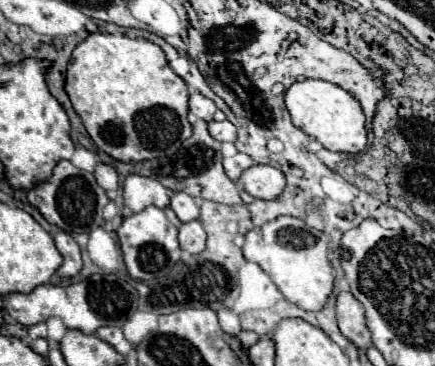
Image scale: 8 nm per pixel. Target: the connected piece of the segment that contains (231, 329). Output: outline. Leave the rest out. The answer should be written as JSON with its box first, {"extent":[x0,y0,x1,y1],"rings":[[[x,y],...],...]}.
{"extent":[217,308,241,336],"rings":[[[221,308],[217,314],[219,314],[219,324],[221,324],[221,328],[225,328],[225,332],[229,332],[229,334],[233,334],[233,336],[237,336],[237,334],[241,332],[239,316],[237,316],[233,310]]]}

